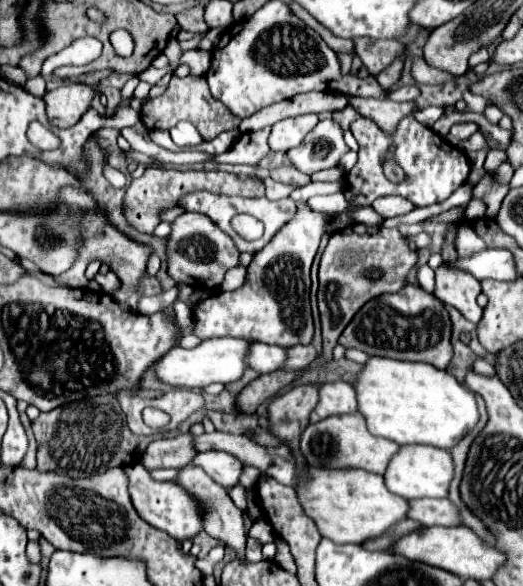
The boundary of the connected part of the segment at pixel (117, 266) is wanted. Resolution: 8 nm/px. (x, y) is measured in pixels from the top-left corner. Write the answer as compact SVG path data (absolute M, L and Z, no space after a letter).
M95 211L91 215L87 215L85 219L87 223L87 247L83 247L83 255L79 255L79 259L75 261L75 265L65 273L61 275L61 279L71 287L83 287L87 285L87 277L85 277L85 269L87 269L87 263L91 259L99 259L103 263L107 263L111 267L111 271L115 275L119 275L123 287L115 295L114 299L122 309L127 311L137 311L137 303L139 303L139 291L137 291L137 283L139 283L139 277L143 275L145 267L147 267L147 259L151 255L151 251L139 243L133 243L131 239L127 239L123 233L119 233L103 215L103 211Z

